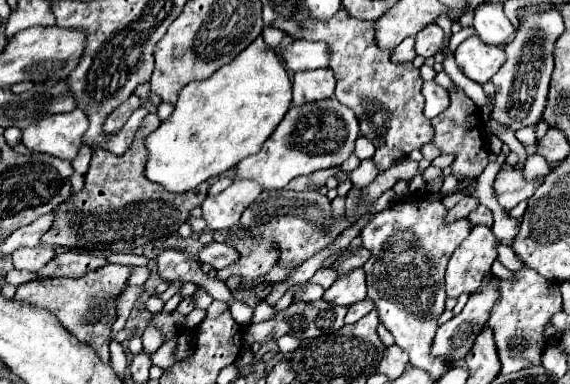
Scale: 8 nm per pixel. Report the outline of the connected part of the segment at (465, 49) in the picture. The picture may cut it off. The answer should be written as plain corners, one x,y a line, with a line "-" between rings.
470,36
456,48
458,68
478,84
490,80
504,60
504,50
500,46
488,46
476,36

